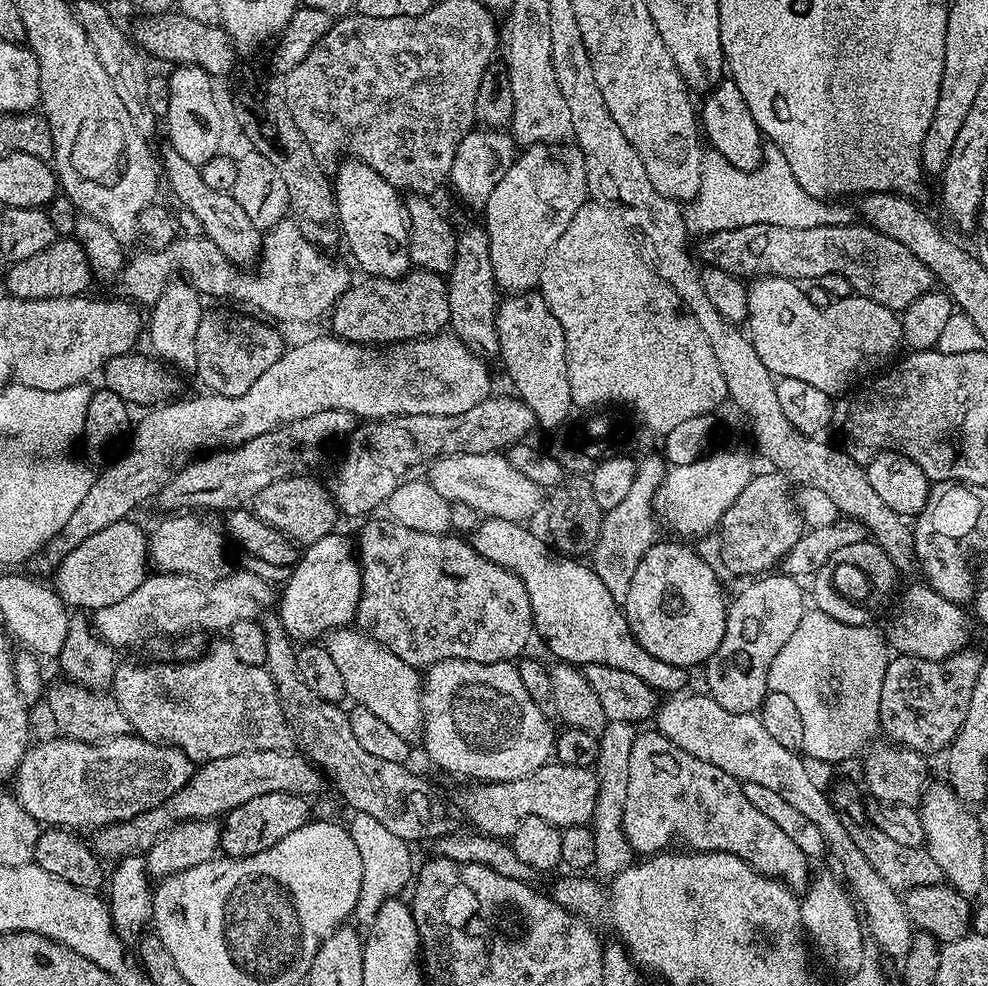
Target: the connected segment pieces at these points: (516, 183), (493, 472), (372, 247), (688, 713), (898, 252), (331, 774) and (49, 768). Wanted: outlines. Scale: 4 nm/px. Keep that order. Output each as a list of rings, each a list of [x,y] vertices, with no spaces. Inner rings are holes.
[[[534,144],[525,147],[510,166],[510,170],[494,186],[494,194],[482,205],[484,221],[482,227],[488,233],[490,242],[490,260],[494,270],[497,289],[505,293],[531,292],[540,283],[542,262],[546,262],[546,254],[554,250],[554,242],[562,238],[562,230],[570,226],[570,218],[578,214],[583,204],[589,203],[588,179],[584,173],[584,154],[579,147],[549,147],[546,144]]]
[[[500,452],[440,456],[428,465],[426,479],[450,504],[465,503],[484,518],[493,516],[528,522],[542,508],[542,489],[514,470],[507,455]]]
[[[348,158],[339,165],[334,176],[336,209],[340,215],[343,239],[360,268],[368,276],[398,280],[409,271],[408,205],[405,197],[378,170]]]
[[[701,694],[701,696],[688,695],[669,695],[665,699],[668,701],[665,704],[663,701],[657,707],[654,717],[655,731],[661,732],[666,738],[670,738],[670,742],[674,742],[674,746],[686,750],[686,754],[694,754],[694,758],[702,758],[702,762],[710,762],[710,766],[718,766],[718,770],[726,770],[726,774],[730,774],[741,784],[755,782],[757,786],[767,786],[768,789],[776,791],[781,798],[786,798],[786,802],[790,802],[790,806],[794,806],[794,810],[806,814],[806,818],[810,818],[810,822],[814,822],[814,826],[818,826],[818,830],[822,830],[827,855],[829,857],[832,855],[840,863],[840,868],[844,871],[844,874],[842,873],[843,883],[850,889],[851,895],[866,921],[866,928],[871,939],[876,942],[885,957],[897,956],[897,958],[903,958],[907,956],[914,935],[914,925],[909,919],[901,893],[892,888],[890,882],[886,882],[886,878],[882,878],[882,874],[878,874],[874,870],[874,866],[870,866],[870,862],[866,862],[866,854],[862,854],[862,850],[858,850],[858,846],[854,846],[854,838],[850,838],[850,834],[846,834],[846,826],[842,826],[842,818],[838,818],[838,814],[832,809],[829,793],[825,789],[823,792],[816,785],[815,778],[808,773],[807,766],[800,761],[800,758],[802,759],[801,753],[786,750],[786,746],[779,744],[767,732],[766,726],[762,726],[760,717],[756,712],[722,710],[722,706],[718,706],[718,702],[713,696],[707,694]]]
[[[864,222],[810,226],[810,230],[755,224],[715,232],[703,237],[699,244],[699,259],[731,276],[777,276],[797,282],[819,282],[823,276],[838,274],[850,282],[855,295],[881,303],[897,314],[921,296],[920,276],[929,275],[928,268],[906,246]]]
[[[279,615],[266,616],[262,620],[266,634],[264,667],[270,678],[274,678],[278,702],[292,731],[295,747],[324,773],[331,787],[333,784],[340,791],[341,798],[352,810],[378,819],[395,837],[407,842],[420,839],[435,842],[441,836],[449,835],[453,831],[447,812],[449,801],[447,804],[422,777],[415,776],[408,764],[385,762],[383,758],[368,753],[363,746],[358,746],[354,730],[350,730],[348,712],[340,704],[318,698],[318,694],[302,682],[292,637],[281,626]]]
[[[135,734],[116,736],[99,744],[57,737],[31,745],[14,777],[14,795],[19,804],[41,825],[50,828],[98,830],[106,825],[129,821],[159,804],[165,804],[178,790],[185,788],[194,771],[193,761],[182,749],[167,744],[152,744]]]

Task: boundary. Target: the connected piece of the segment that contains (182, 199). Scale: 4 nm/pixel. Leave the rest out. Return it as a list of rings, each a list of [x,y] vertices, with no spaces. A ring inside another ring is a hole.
[[[170,146],[165,147],[164,160],[162,156],[162,176],[163,179],[164,176],[168,179],[168,186],[176,195],[177,202],[200,223],[199,231],[212,240],[214,246],[218,246],[218,250],[226,254],[228,260],[237,266],[244,266],[247,265],[247,260],[255,261],[259,257],[262,247],[261,229],[256,228],[254,222],[250,222],[246,210],[238,206],[231,192],[210,190],[210,186],[202,182],[199,167],[186,162],[186,158],[182,158],[182,154],[178,154],[178,150]]]

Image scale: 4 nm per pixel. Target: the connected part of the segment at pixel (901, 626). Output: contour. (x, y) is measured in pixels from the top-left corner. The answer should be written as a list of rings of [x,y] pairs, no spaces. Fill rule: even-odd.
[[[919,583],[906,589],[887,611],[889,614],[882,624],[882,631],[889,647],[901,655],[922,657],[924,660],[944,660],[963,651],[970,638],[969,613],[956,601],[946,599],[925,583]]]

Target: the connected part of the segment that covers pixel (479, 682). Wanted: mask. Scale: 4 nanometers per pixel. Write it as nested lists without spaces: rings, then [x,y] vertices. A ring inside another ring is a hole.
[[[443,660],[426,669],[422,695],[422,745],[444,772],[469,776],[472,782],[513,780],[534,774],[553,755],[553,725],[526,694],[515,663]]]

